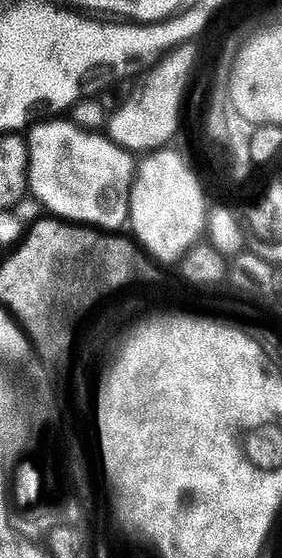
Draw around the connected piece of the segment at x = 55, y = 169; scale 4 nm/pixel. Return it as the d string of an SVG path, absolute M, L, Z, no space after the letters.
M64 120L64 122L44 122L33 125L27 131L26 141L28 144L28 185L30 187L31 197L36 197L42 205L45 206L49 215L55 216L61 220L67 220L73 224L87 224L93 228L99 228L105 232L116 232L121 228L120 225L127 223L130 218L130 195L132 193L132 179L134 177L134 161L133 155L127 150L123 150L117 142L112 141L111 138L105 136L100 132L93 132L90 130L83 130L78 128L71 120Z

